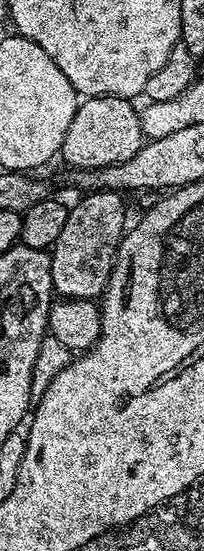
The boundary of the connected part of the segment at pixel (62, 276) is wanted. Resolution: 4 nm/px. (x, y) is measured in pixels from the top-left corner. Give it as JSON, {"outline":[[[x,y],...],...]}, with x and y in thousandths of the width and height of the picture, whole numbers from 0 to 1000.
{"outline":[[[485,343],[436,347],[373,374],[343,377],[328,390],[328,405],[289,434],[270,434],[260,450],[240,459],[250,470],[250,506],[260,508],[260,530],[284,541],[333,543],[475,543],[510,532],[534,514],[534,501],[554,490],[554,479],[574,468],[574,452],[593,445],[593,434],[623,421],[613,408],[613,365],[588,348],[564,343]]]}

